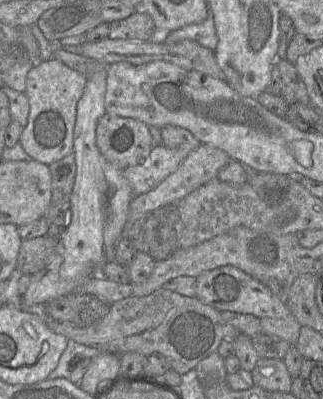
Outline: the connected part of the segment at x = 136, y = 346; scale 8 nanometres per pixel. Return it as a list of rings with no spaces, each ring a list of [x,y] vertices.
[[[162,287],[148,296],[130,297],[111,303],[108,314],[89,327],[59,322],[47,314],[42,317],[54,333],[101,352],[117,355],[137,352],[144,356],[162,354],[170,362],[171,370],[182,376],[216,352],[223,340],[233,342],[240,334],[219,312],[196,297],[182,296]]]

